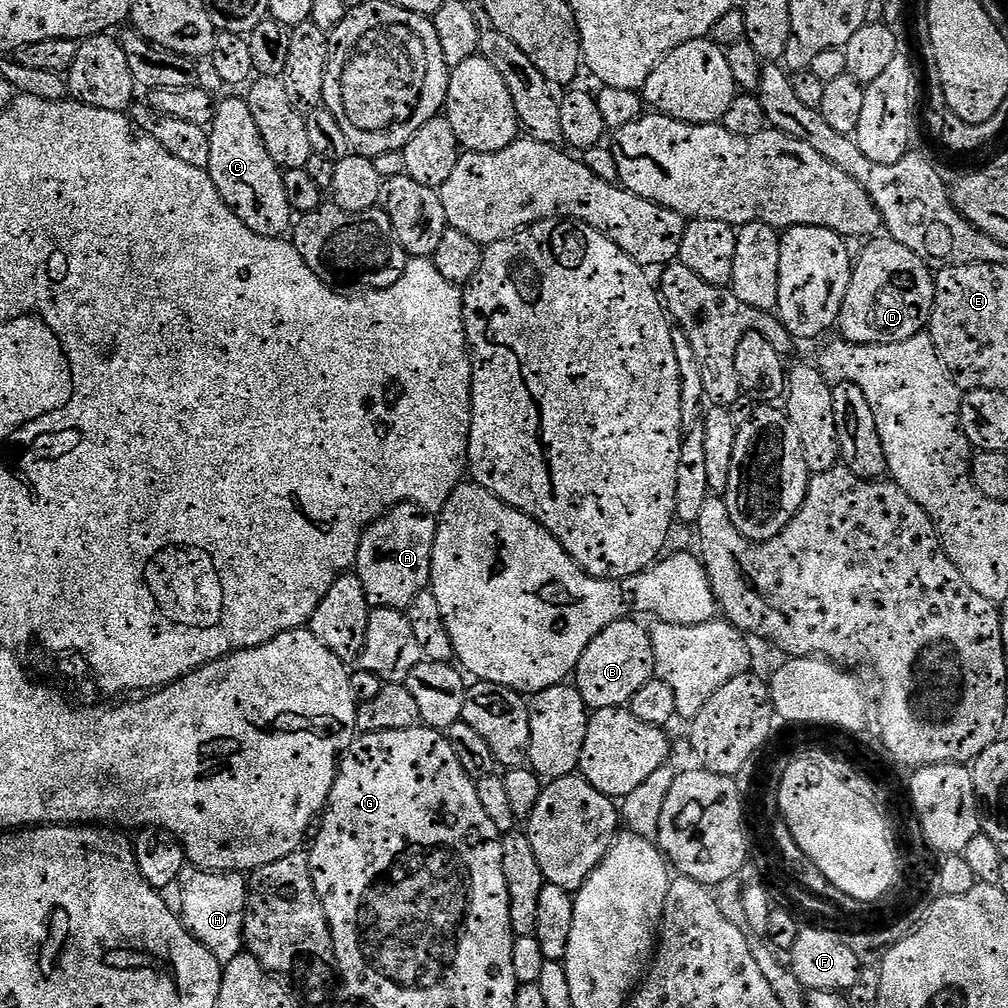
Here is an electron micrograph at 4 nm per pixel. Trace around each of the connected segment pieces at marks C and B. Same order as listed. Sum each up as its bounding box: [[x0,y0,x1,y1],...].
[[206,96,294,238],[574,619,656,709]]

